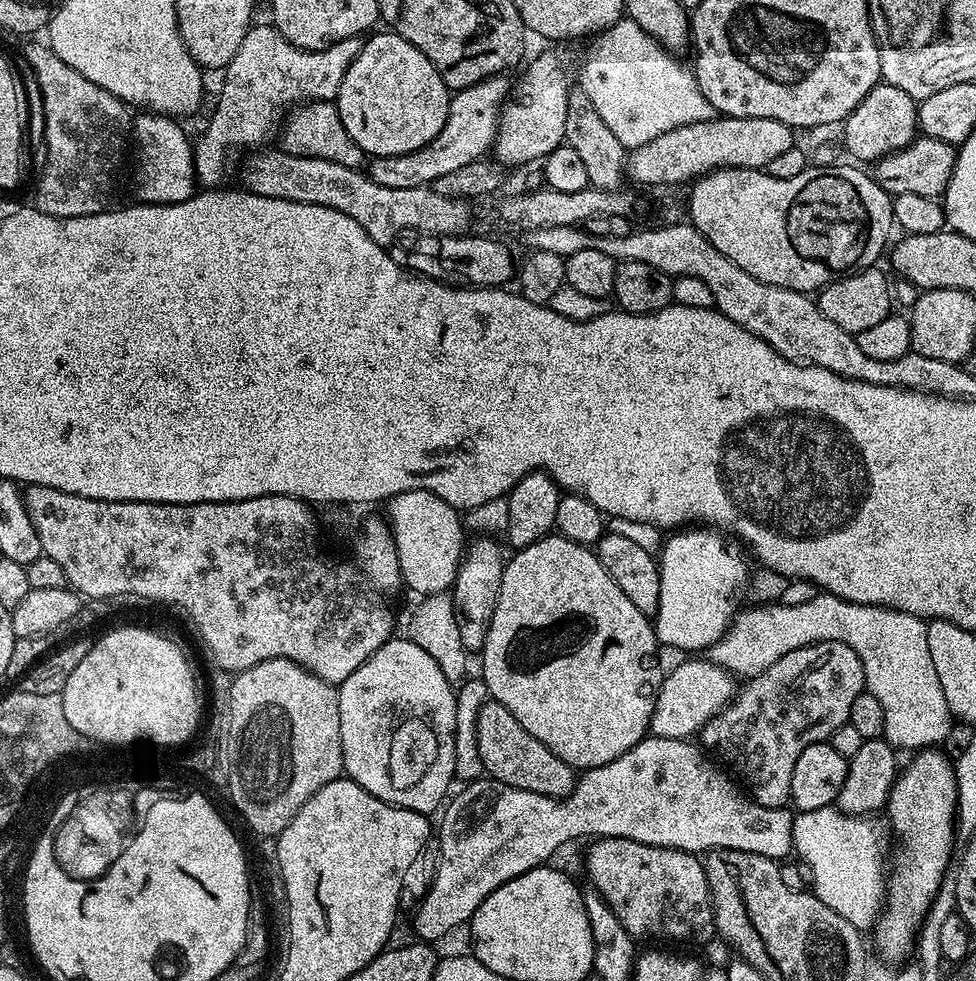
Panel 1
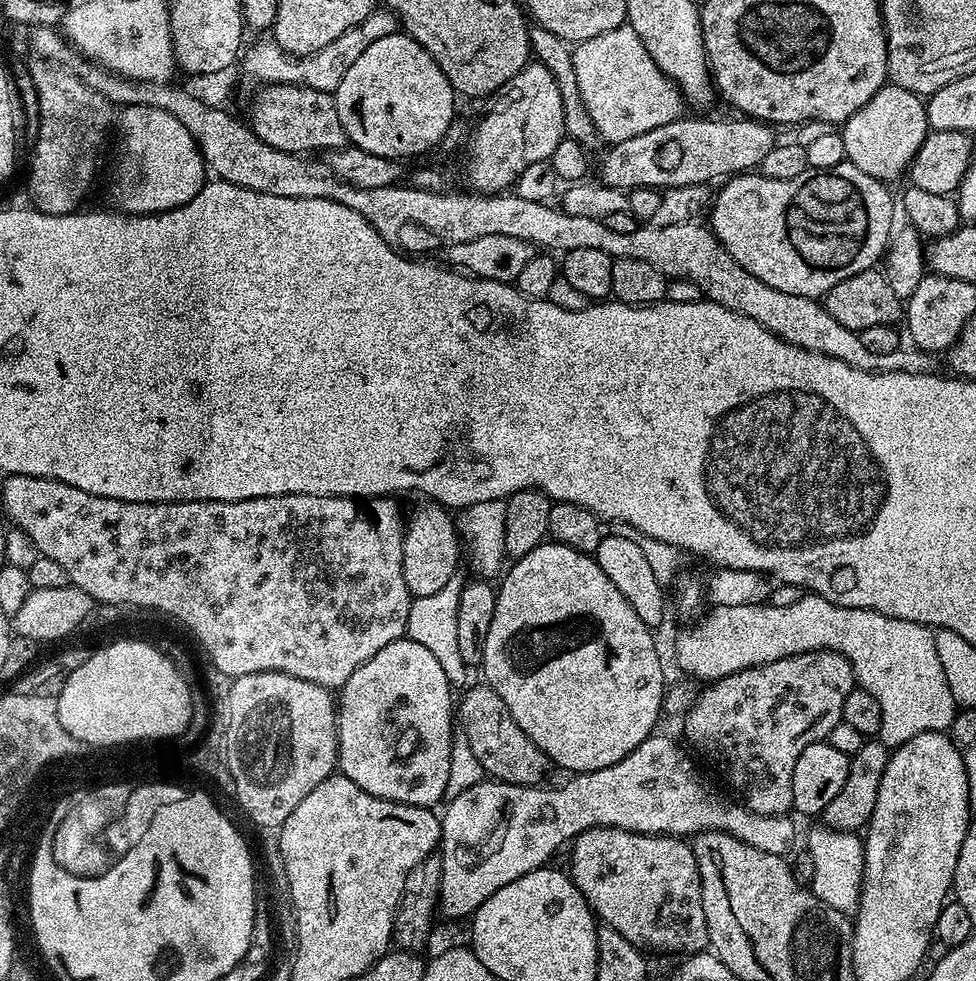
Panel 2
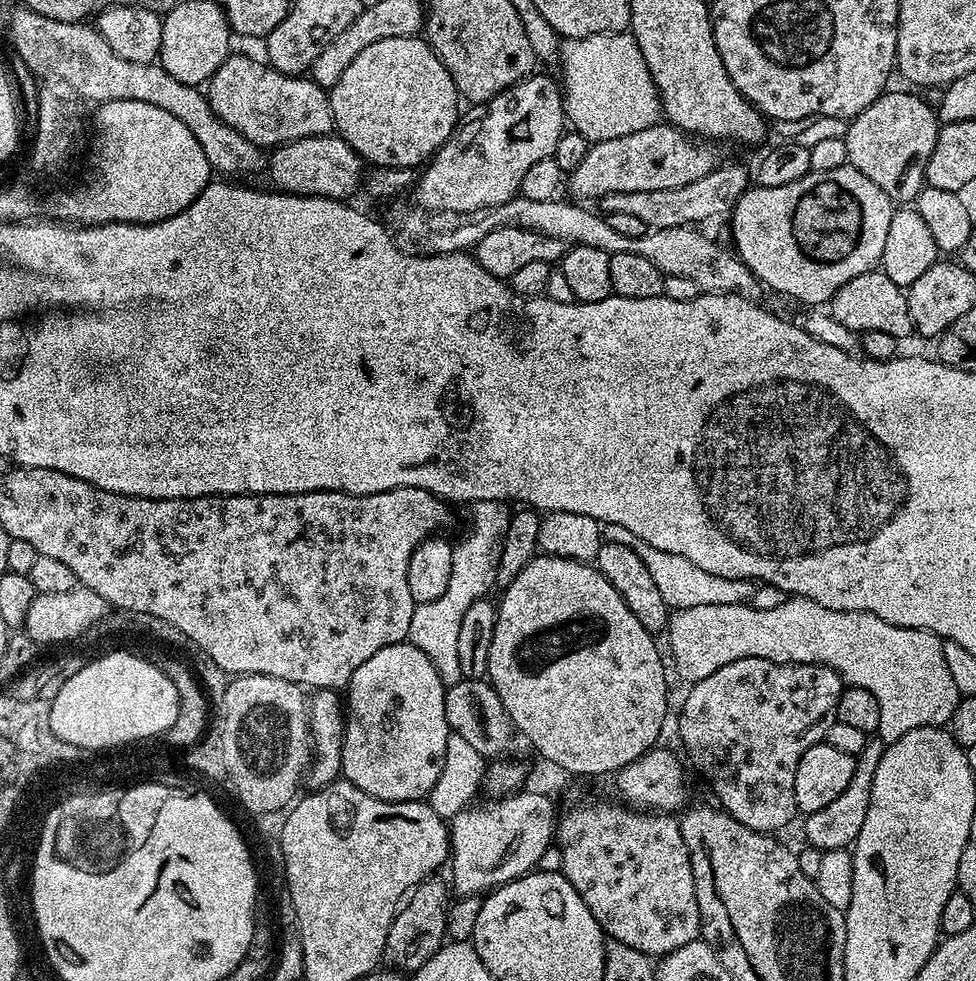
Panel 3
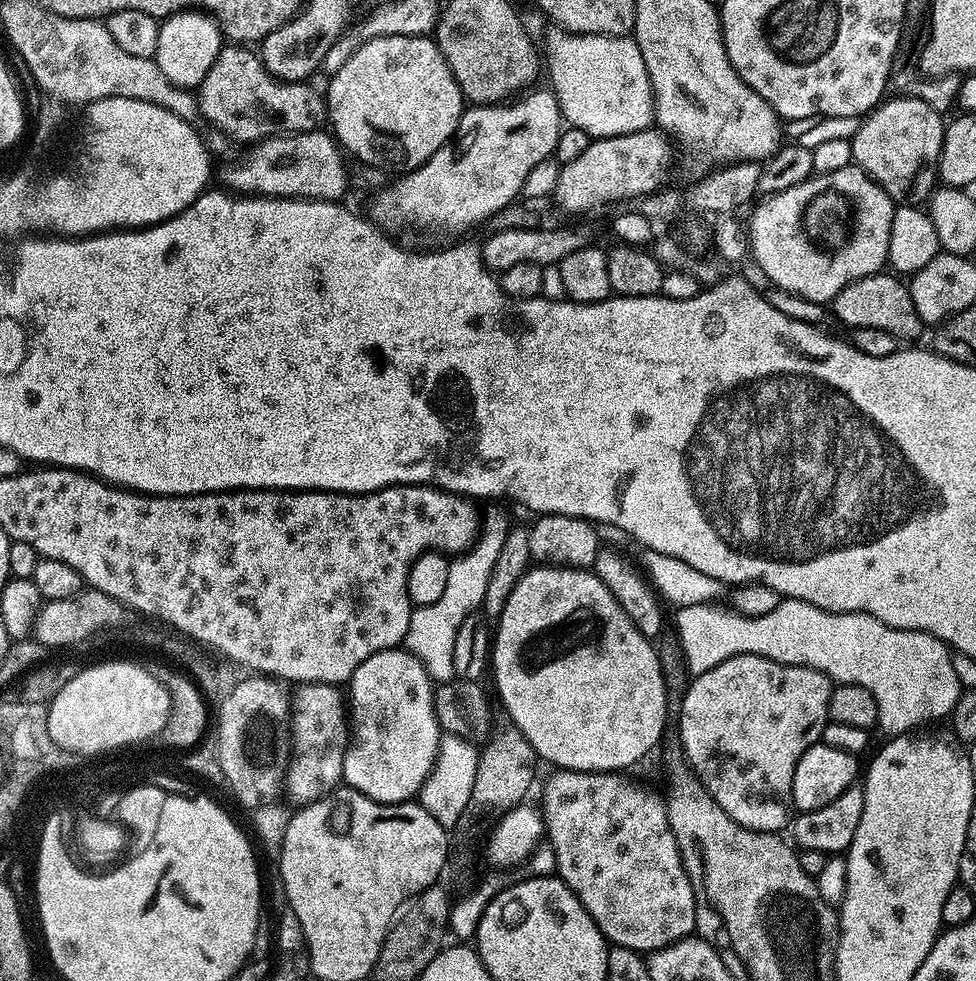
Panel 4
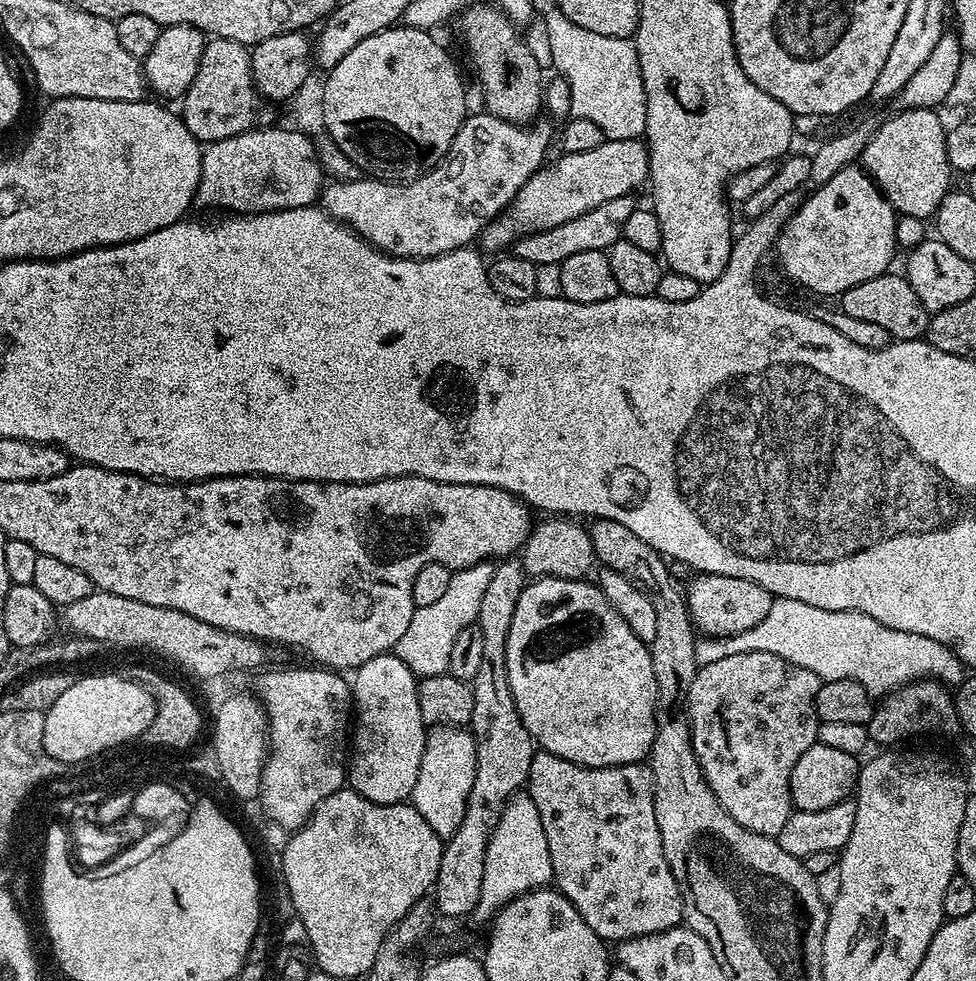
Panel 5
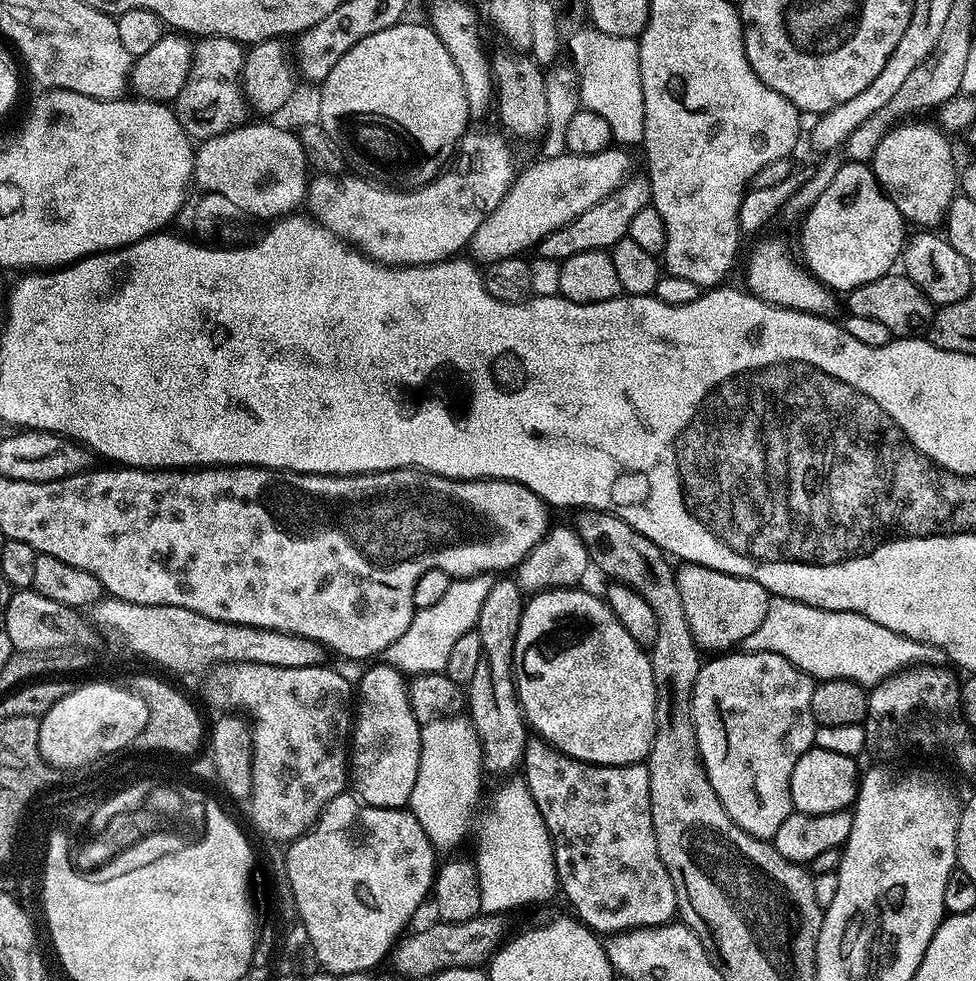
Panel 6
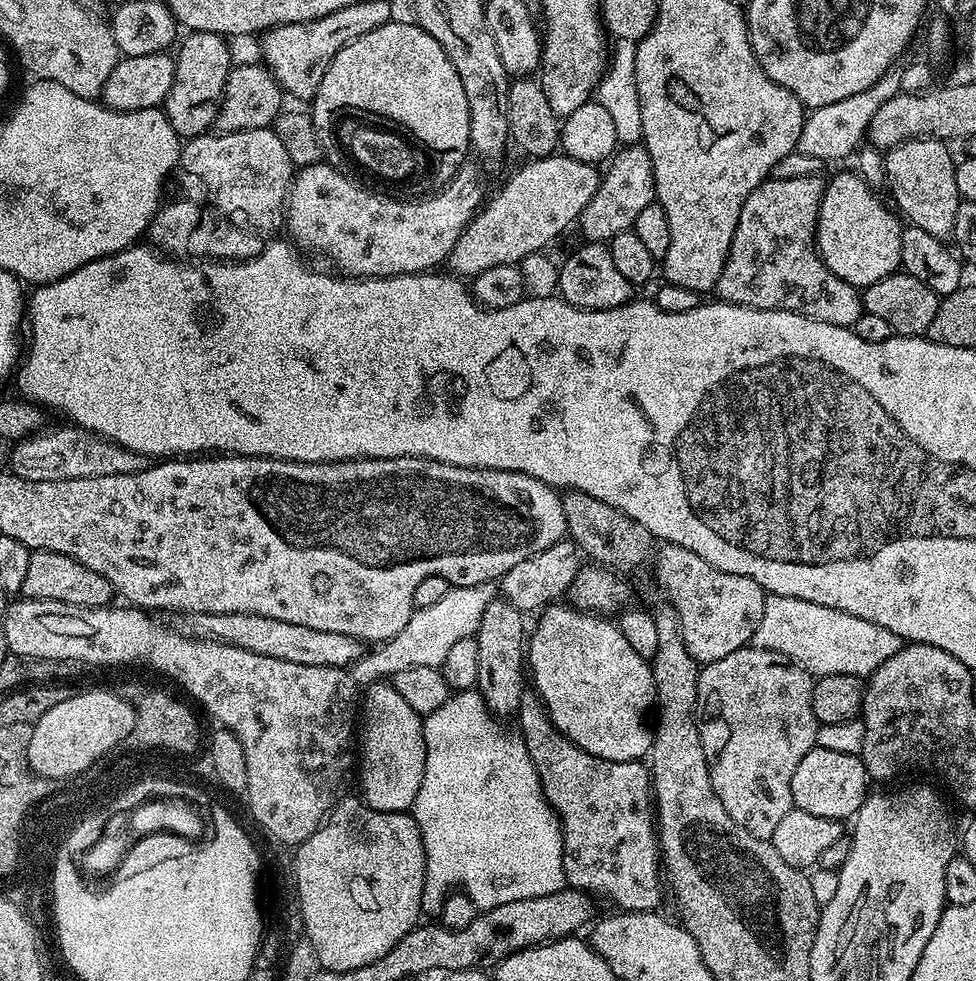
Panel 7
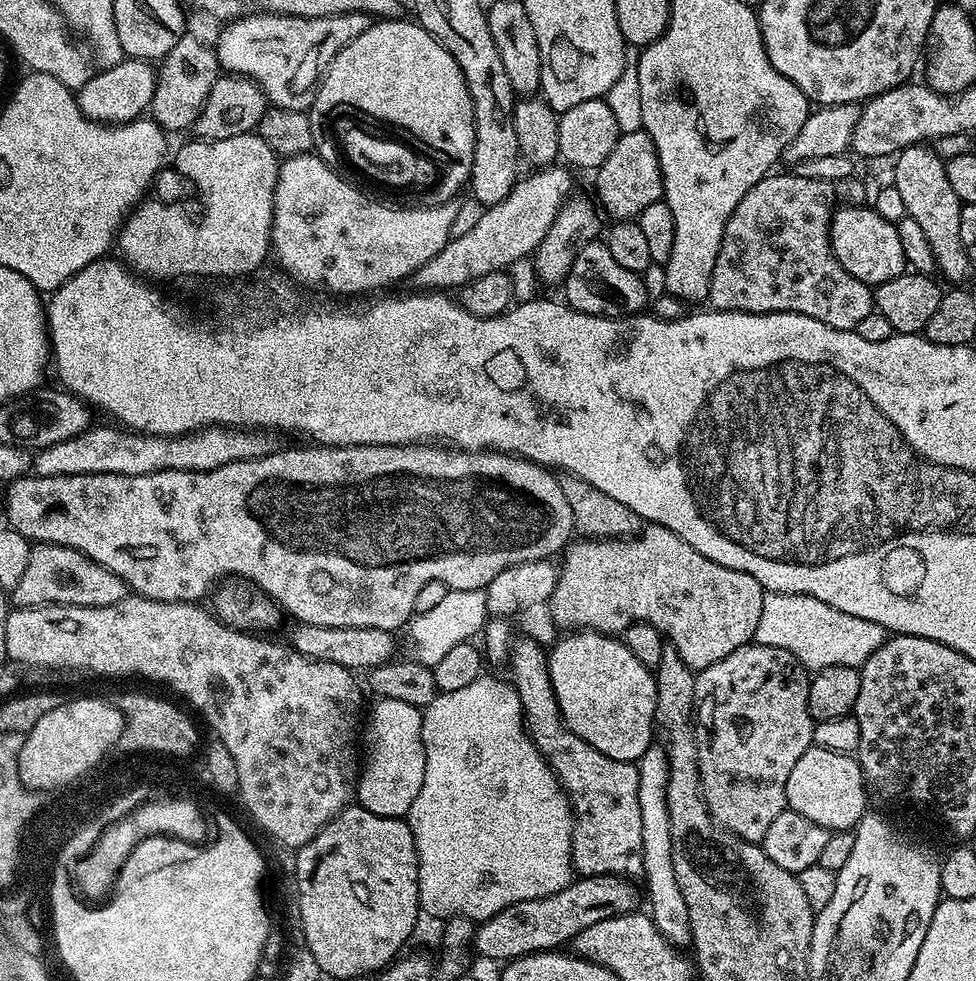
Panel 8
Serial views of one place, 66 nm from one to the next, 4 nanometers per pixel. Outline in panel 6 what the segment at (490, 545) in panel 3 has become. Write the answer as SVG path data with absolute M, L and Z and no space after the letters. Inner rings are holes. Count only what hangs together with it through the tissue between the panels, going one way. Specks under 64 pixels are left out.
M492 574L453 579L446 595L439 602L413 611L410 626L406 626L402 638L398 638L398 642L390 642L390 646L382 654L383 663L397 668L409 677L443 672L447 660L450 659L450 649L458 643L458 638L475 629L478 614L482 611L482 602L486 602L486 597L490 595L496 582L497 577Z

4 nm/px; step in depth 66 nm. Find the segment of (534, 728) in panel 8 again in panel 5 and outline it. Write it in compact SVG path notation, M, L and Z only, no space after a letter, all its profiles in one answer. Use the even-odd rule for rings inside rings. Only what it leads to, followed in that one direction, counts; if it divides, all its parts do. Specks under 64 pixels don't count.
M543 750L532 753L530 762L530 774L526 785L526 794L538 806L538 818L542 818L542 830L546 830L546 842L550 850L550 862L552 863L552 878L555 887L572 903L582 914L586 926L594 930L601 940L605 942L619 942L649 936L655 932L665 932L677 927L684 919L684 895L680 893L678 882L666 862L666 854L662 850L662 834L658 834L658 818L654 818L654 790L652 789L652 770L647 763L617 764L614 768L591 768L585 764L575 764L566 758L558 758L554 754Z

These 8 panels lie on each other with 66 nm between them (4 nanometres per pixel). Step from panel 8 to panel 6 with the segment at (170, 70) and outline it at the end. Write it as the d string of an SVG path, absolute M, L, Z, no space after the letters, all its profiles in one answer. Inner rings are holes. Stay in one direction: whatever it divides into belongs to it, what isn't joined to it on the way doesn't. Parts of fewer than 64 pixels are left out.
M205 36L195 41L192 49L192 69L188 71L186 86L182 86L174 101L178 122L193 141L220 136L237 127L245 119L246 101L242 87L245 59L245 49L230 38Z

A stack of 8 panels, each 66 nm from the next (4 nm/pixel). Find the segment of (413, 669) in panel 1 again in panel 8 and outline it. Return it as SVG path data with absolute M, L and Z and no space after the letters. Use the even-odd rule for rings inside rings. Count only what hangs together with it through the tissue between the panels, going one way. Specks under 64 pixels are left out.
M398 698L377 699L375 703L372 713L369 716L367 713L366 727L362 732L362 767L358 772L354 796L361 808L374 814L404 818L410 806L414 806L414 798L418 798L422 790L422 778L426 774L426 750L422 742L424 718L419 707L400 702Z

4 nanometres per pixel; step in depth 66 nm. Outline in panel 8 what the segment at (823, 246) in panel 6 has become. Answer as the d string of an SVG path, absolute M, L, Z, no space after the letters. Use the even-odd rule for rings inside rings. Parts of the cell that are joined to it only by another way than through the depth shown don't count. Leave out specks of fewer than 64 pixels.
M872 206L864 208L837 207L832 214L830 238L834 258L842 262L842 270L862 283L875 286L882 282L890 282L890 278L898 278L906 271L906 261L902 254L902 242L898 238L898 230L893 221L879 216Z

